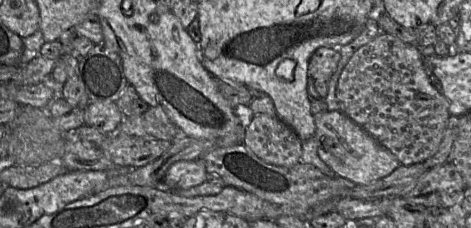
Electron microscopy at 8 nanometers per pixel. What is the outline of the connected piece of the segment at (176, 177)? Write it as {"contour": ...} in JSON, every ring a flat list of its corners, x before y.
{"contour":[[201,158,178,161,164,175,162,185,170,191,189,189,206,181,207,171]]}

